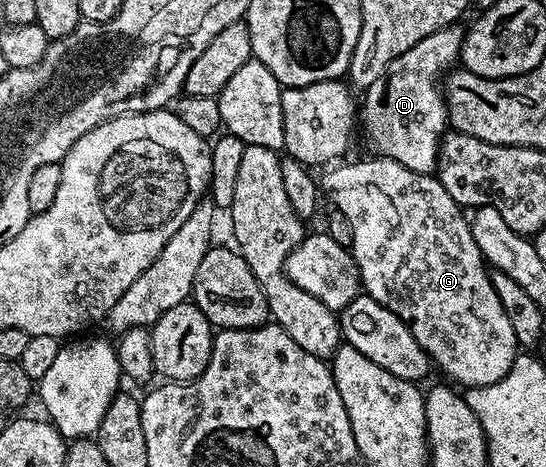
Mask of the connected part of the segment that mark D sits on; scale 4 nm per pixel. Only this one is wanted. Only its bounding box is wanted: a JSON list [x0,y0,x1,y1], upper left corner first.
[361,24,464,175]

